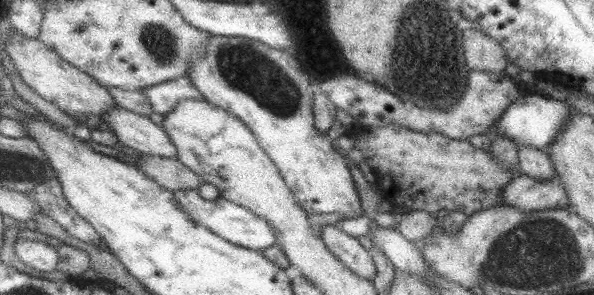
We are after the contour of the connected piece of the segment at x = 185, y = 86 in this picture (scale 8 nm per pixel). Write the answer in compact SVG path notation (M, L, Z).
M185 75L142 88L141 92L150 102L151 112L162 115L169 112L174 107L174 104L181 99L204 100Z

